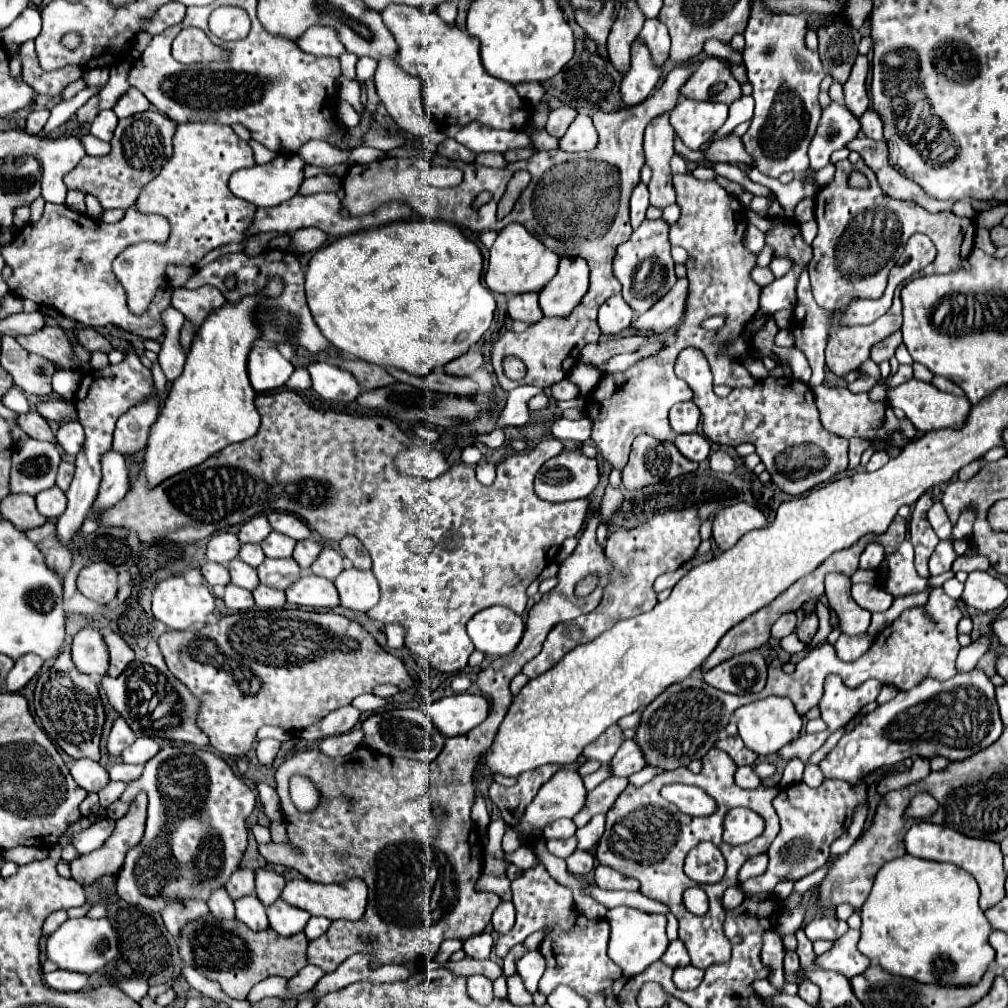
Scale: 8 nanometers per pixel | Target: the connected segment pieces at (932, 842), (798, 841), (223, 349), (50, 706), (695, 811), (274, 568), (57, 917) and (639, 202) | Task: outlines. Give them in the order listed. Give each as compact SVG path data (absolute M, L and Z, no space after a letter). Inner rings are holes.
M914 823L906 837L906 851L912 857L920 857L920 859L932 859L932 861L946 861L952 865L962 867L964 871L968 871L980 885L980 907L982 911L994 907L996 903L1000 903L1006 893L1004 893L1004 879L1006 879L1006 871L1002 867L1002 853L1000 853L1000 843L996 841L984 841L984 839L974 839L974 837L966 837L954 829L948 829L944 825L934 825L934 823Z
M826 779L816 789L804 783L794 783L786 789L780 789L774 799L774 809L780 817L782 829L768 849L770 865L762 875L752 877L740 885L744 897L756 897L756 893L772 893L778 881L798 881L800 877L824 867L830 857L830 845L850 827L856 807L864 803L868 803L864 781L848 785L848 781Z
M244 297L240 305L228 305L228 301L220 309L212 309L212 313L204 319L204 323L198 327L182 375L172 383L168 397L164 401L164 409L160 411L156 423L150 429L148 447L144 451L144 465L146 465L146 479L150 487L162 483L164 479L182 473L186 469L192 469L212 457L214 453L222 451L230 443L240 443L256 435L260 427L260 413L254 407L256 391L250 385L248 379L248 367L246 359L254 345L254 341L260 339L260 329L256 329L256 305L260 305L260 297Z
M60 653L56 663L38 677L34 691L34 711L40 717L40 723L50 739L56 741L56 745L60 745L72 759L100 759L104 707L100 703L98 685L88 675L76 671L70 653Z
M664 787L664 799L678 805L688 815L710 815L716 811L716 803L708 799L702 789L668 789Z
M264 559L264 563L258 567L260 583L274 587L274 589L288 589L294 581L298 581L302 575L300 565L290 559Z
M54 911L54 913L50 913L50 915L46 917L44 925L42 925L42 933L44 933L44 937L52 935L52 933L54 933L66 919L68 919L68 917L66 917L66 911Z
M638 183L638 187L632 191L632 197L630 197L630 223L632 223L632 229L636 229L644 221L646 207L648 207L648 187L644 183Z

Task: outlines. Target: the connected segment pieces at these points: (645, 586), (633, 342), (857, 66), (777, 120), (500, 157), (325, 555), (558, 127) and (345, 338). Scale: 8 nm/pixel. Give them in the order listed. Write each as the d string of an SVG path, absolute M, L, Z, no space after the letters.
M682 509L666 515L656 515L648 523L638 525L634 529L614 531L608 537L604 551L614 561L616 571L610 575L612 583L604 589L604 597L600 605L592 613L576 617L576 621L564 621L564 625L554 625L544 641L542 651L522 667L522 673L534 679L540 673L548 671L552 665L556 665L576 645L596 639L598 635L602 635L622 619L630 619L650 611L658 603L656 593L652 591L654 579L666 571L678 569L692 557L692 553L700 545L698 529L700 529L700 521L696 517L696 509Z
M622 337L622 339L610 339L610 341L600 341L600 343L592 343L592 345L586 345L580 353L580 359L584 363L590 363L590 365L604 365L610 357L618 355L618 353L632 353L636 351L636 347L640 343L644 343L646 339L644 337Z
M858 55L852 67L852 73L844 83L846 105L856 117L860 117L870 105L870 99L866 93L866 75L868 75L868 59L864 55Z
M756 3L744 31L746 47L742 55L748 79L754 87L752 97L756 101L756 111L742 141L744 149L748 149L748 155L754 159L752 167L768 177L778 177L784 171L802 173L808 169L808 145L822 113L818 91L824 71L818 53L808 51L804 45L806 27L804 15L774 15L762 3Z
M487 152L476 155L475 163L493 168L506 168L508 162L504 155L498 152Z
M324 547L322 553L318 555L318 559L314 561L314 565L310 567L310 573L334 581L342 569L344 569L342 567L342 555L332 547Z
M560 107L560 109L554 109L552 113L550 113L550 117L548 117L548 123L546 123L546 131L552 135L552 137L562 137L566 131L568 131L568 127L570 127L570 123L576 119L576 109L572 109L572 107Z
M396 221L390 225L376 227L376 229L366 229L366 231L346 235L334 243L322 247L320 251L316 251L314 257L310 259L308 271L306 271L306 299L308 299L308 307L312 311L312 317L318 325L318 329L336 349L340 349L356 359L362 359L366 363L374 363L380 367L394 367L394 369L406 371L410 375L426 377L430 371L440 369L446 363L450 363L452 359L464 355L468 351L468 347L474 345L490 327L496 303L494 303L492 293L480 283L480 273L482 273L482 253L456 225L450 225L444 221Z

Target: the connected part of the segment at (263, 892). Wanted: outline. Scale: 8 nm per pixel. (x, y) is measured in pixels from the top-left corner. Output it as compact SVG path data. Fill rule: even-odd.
M258 869L256 871L256 897L262 901L262 905L272 905L284 889L286 881L282 875L274 873L272 869Z

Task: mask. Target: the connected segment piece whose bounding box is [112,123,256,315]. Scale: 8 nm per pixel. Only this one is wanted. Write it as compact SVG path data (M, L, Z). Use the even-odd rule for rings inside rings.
M180 123L174 133L174 155L162 167L138 197L140 213L156 213L168 219L170 237L164 243L140 241L128 245L114 259L112 269L126 291L130 313L142 315L156 291L168 283L166 267L198 265L212 249L226 243L242 243L256 213L256 205L238 199L228 189L228 179L234 171L252 167L254 151L248 141L242 141L232 127L220 123Z

